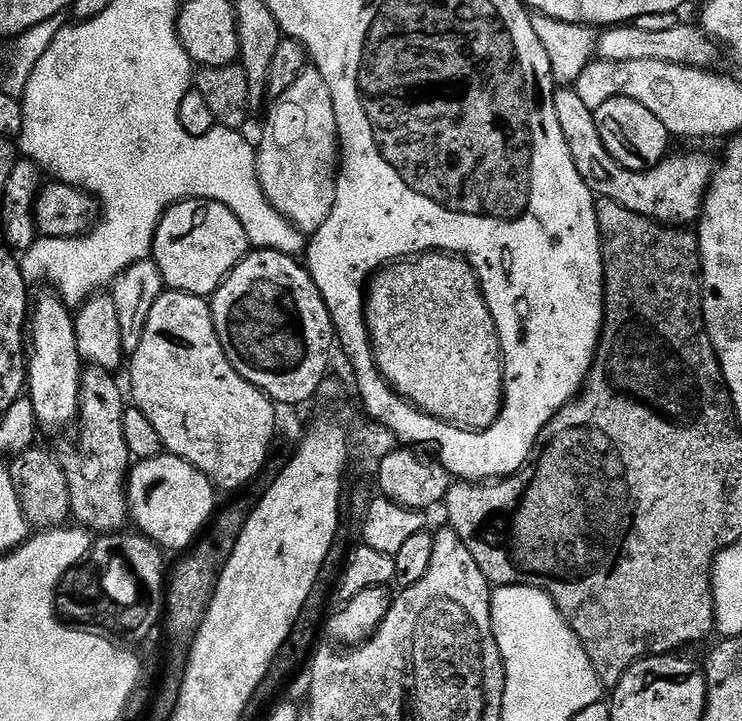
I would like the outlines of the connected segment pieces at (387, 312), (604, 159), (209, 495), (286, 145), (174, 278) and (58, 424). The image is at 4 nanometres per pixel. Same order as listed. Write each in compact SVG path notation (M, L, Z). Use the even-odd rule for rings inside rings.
M426 252L403 262L393 262L380 269L371 277L364 298L364 321L368 324L368 336L372 339L372 353L378 362L378 370L386 378L386 382L405 400L416 405L420 411L434 418L454 424L457 428L479 430L488 428L498 417L504 407L504 358L500 351L500 335L496 329L494 318L486 306L484 291L480 288L480 279L468 264L468 261L456 254L447 252Z
M564 86L557 91L554 110L558 110L558 126L562 126L566 146L570 146L570 158L574 158L578 174L582 174L586 186L597 197L610 198L626 210L634 210L634 214L642 214L665 226L692 226L699 221L714 173L714 160L712 164L706 153L688 152L685 156L672 154L653 168L635 172L622 167L608 153L598 134L593 109L585 106L571 87Z
M171 454L136 460L126 477L126 507L131 523L136 523L135 527L141 533L168 554L187 553L196 543L217 515L216 495L218 489L209 476L190 462Z
M315 66L305 67L296 77L294 86L286 94L275 97L272 113L264 124L264 137L256 148L256 169L258 182L266 194L268 204L285 216L293 226L305 234L317 232L330 218L330 210L336 197L336 178L338 175L338 133L334 102L330 98L330 86L322 78Z
M182 200L169 208L160 220L158 230L154 234L151 259L158 266L165 285L173 292L185 292L205 298L211 297L220 289L220 283L237 268L248 255L250 245L246 238L246 230L242 222L222 202L213 200Z
M44 290L40 297L35 297L30 308L30 351L27 353L28 382L26 399L32 403L39 431L64 432L77 423L80 414L80 377L84 374L85 365L78 354L76 322L69 305L65 304L55 291Z

